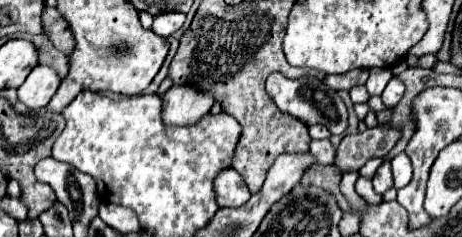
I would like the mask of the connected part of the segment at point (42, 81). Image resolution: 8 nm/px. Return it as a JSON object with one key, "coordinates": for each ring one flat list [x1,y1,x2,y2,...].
{"coordinates":[[37,65,29,73,25,83,17,89,19,91,19,101,25,107,37,111,51,101,51,97,55,95,59,85,61,85,61,77,57,75,57,71,53,67]]}

